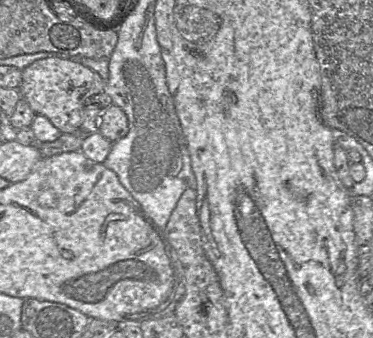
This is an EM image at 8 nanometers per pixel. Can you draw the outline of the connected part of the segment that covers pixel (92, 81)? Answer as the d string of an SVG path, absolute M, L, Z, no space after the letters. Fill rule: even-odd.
M45 58L33 62L22 70L22 84L19 88L35 114L48 118L61 133L80 132L85 102L93 95L105 91L106 82L91 68L71 59Z

